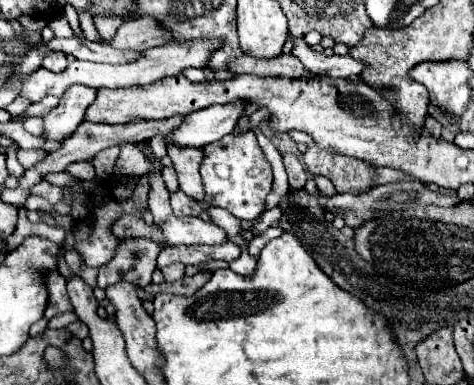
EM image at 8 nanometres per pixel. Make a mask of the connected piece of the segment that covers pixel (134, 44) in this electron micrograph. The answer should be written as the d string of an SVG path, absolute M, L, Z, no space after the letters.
M127 18L119 26L117 34L111 40L101 38L101 44L109 44L119 50L143 52L153 46L163 46L163 44L167 44L167 40L165 40L165 32L161 32L161 28L157 28L157 24L153 24L153 20Z

